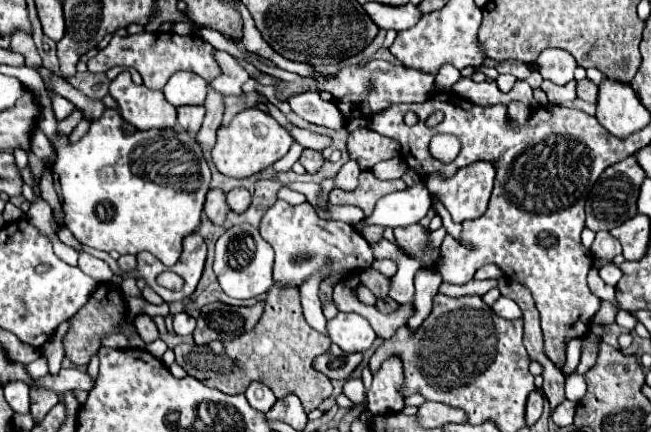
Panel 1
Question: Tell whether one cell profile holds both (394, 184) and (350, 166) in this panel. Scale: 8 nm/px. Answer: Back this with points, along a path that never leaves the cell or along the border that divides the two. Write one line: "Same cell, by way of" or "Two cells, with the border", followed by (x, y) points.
Two cells, with the border (334, 188), (341, 189), (341, 191), (355, 191), (355, 189), (357, 189), (357, 187), (359, 186), (358, 180), (362, 172)

